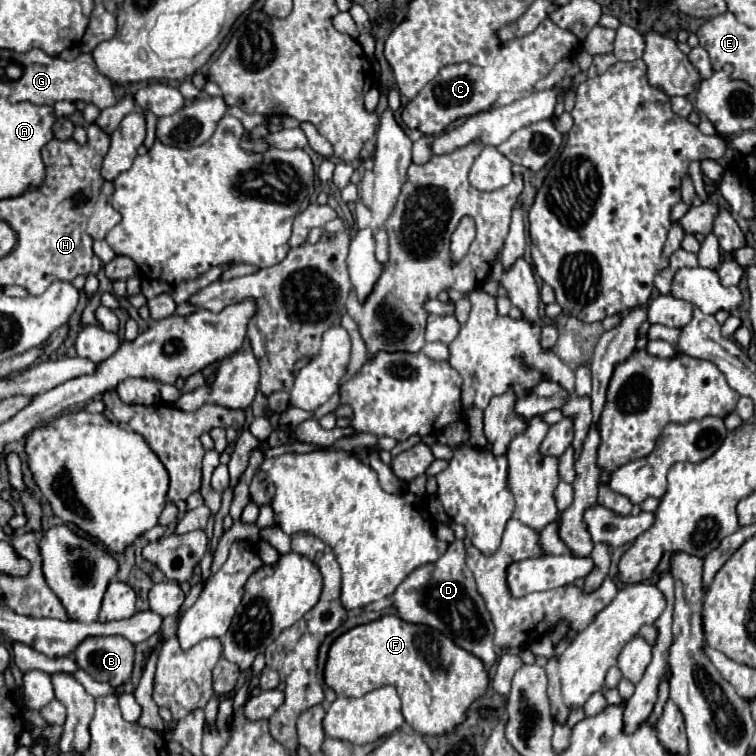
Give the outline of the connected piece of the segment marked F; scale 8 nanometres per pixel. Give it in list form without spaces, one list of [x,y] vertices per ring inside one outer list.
[[[382,616],[376,622],[356,626],[342,634],[328,652],[324,680],[338,696],[356,698],[380,686],[392,684],[402,698],[402,714],[406,724],[426,736],[444,736],[454,732],[456,726],[460,726],[466,720],[466,712],[472,706],[472,702],[482,698],[488,690],[488,670],[480,658],[456,646],[442,632],[422,624],[408,624],[398,616]]]

